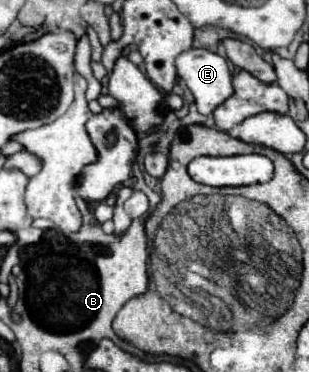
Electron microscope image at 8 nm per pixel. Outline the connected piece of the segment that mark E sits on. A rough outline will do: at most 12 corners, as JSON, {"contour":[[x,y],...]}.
{"contour":[[206,48],[176,58],[180,80],[208,116],[232,96],[226,58]]}

